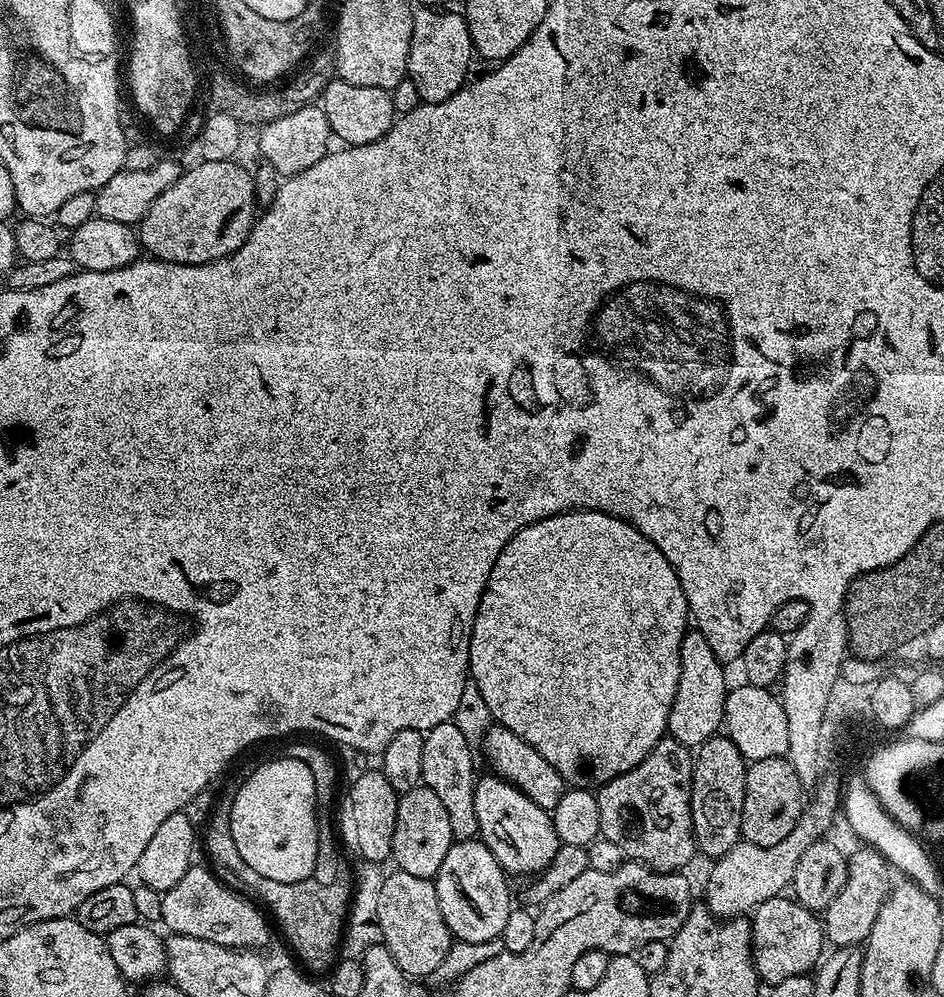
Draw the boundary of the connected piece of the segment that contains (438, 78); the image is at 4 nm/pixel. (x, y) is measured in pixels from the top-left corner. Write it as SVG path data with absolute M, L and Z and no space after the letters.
M417 7L412 14L408 75L414 82L421 101L426 104L446 102L469 79L468 67L474 61L470 30L463 15L456 12L435 12L432 8Z

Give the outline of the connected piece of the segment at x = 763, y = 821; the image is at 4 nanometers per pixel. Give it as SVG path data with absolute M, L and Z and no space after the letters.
M782 756L753 760L748 764L746 774L746 798L742 806L741 837L747 843L766 846L778 846L794 830L806 803L806 793L799 784L795 766Z

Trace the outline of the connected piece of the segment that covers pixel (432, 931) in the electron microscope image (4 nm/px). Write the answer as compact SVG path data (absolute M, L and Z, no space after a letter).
M399 870L387 873L382 882L378 899L377 924L381 927L381 938L390 950L394 962L408 976L428 978L448 957L454 937L442 918L442 906L438 906L438 894L432 880L417 878Z

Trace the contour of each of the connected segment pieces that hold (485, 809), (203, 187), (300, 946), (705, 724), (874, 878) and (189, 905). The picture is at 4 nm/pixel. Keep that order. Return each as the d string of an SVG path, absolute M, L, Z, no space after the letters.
M495 774L481 775L474 790L474 814L478 814L478 836L504 867L505 873L528 876L543 872L558 854L560 839L554 830L554 822L538 802L530 802L522 790Z
M202 161L181 171L178 182L170 190L162 190L140 219L141 249L149 257L171 264L208 264L242 246L258 219L258 205L252 172L236 163L240 162Z
M343 851L337 855L337 865L336 874L329 881L319 880L317 870L306 878L289 884L274 882L274 878L262 878L262 874L256 872L254 882L250 885L251 891L256 892L255 899L267 909L270 916L272 911L271 919L274 924L276 919L281 934L288 939L289 946L301 960L299 963L309 973L327 973L331 969L338 959L336 951L340 948L340 938L342 942L346 932L346 921L349 919L349 909L353 901L354 872L348 866L348 856Z
M685 632L680 647L678 690L670 706L667 735L690 750L699 749L700 745L717 735L724 724L724 707L730 691L724 668L725 665L714 654L714 650L710 650L710 642L706 642L700 632Z
M860 846L856 853L848 856L848 877L846 886L830 902L830 906L822 913L824 935L829 945L836 948L850 948L865 943L874 930L874 922L878 919L878 912L886 902L886 898L894 887L893 869L884 855L875 852L873 848Z
M193 866L186 870L186 874L182 874L182 882L178 882L178 886L161 895L160 920L172 934L186 934L202 938L206 942L218 942L218 946L227 948L260 950L268 940L269 921L265 913L251 899L249 900L243 900L238 893L231 892L214 873Z

